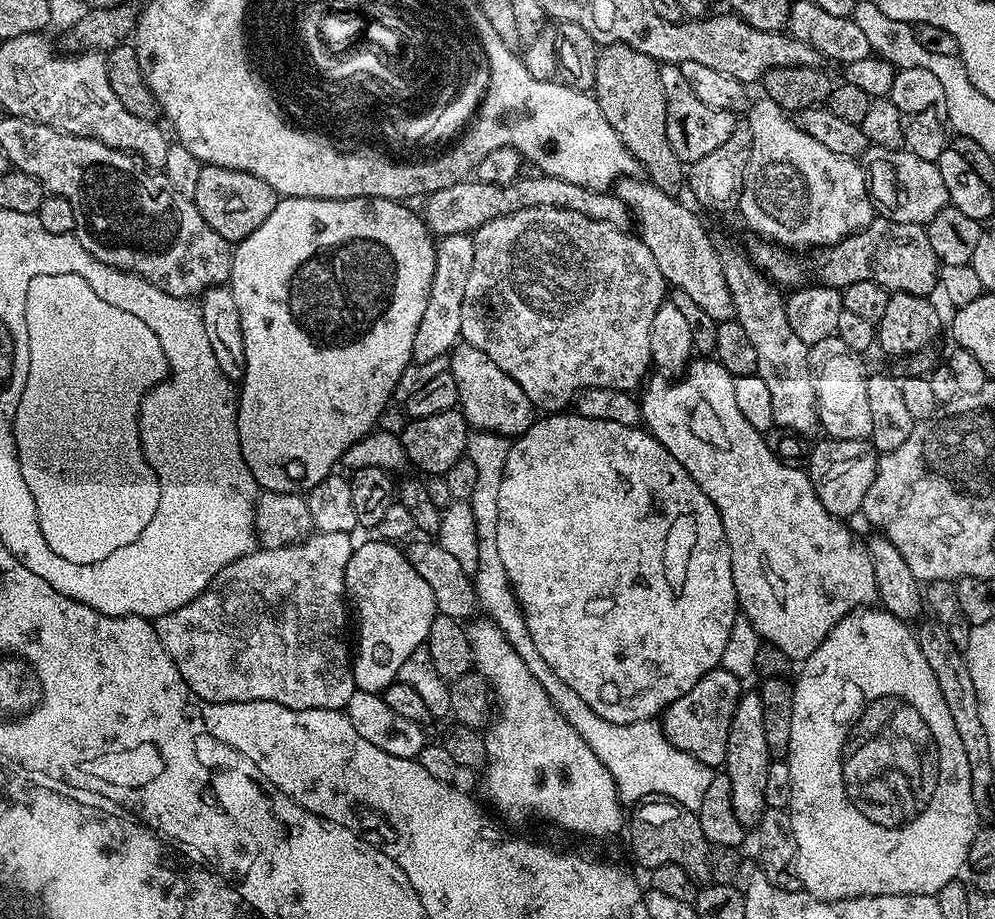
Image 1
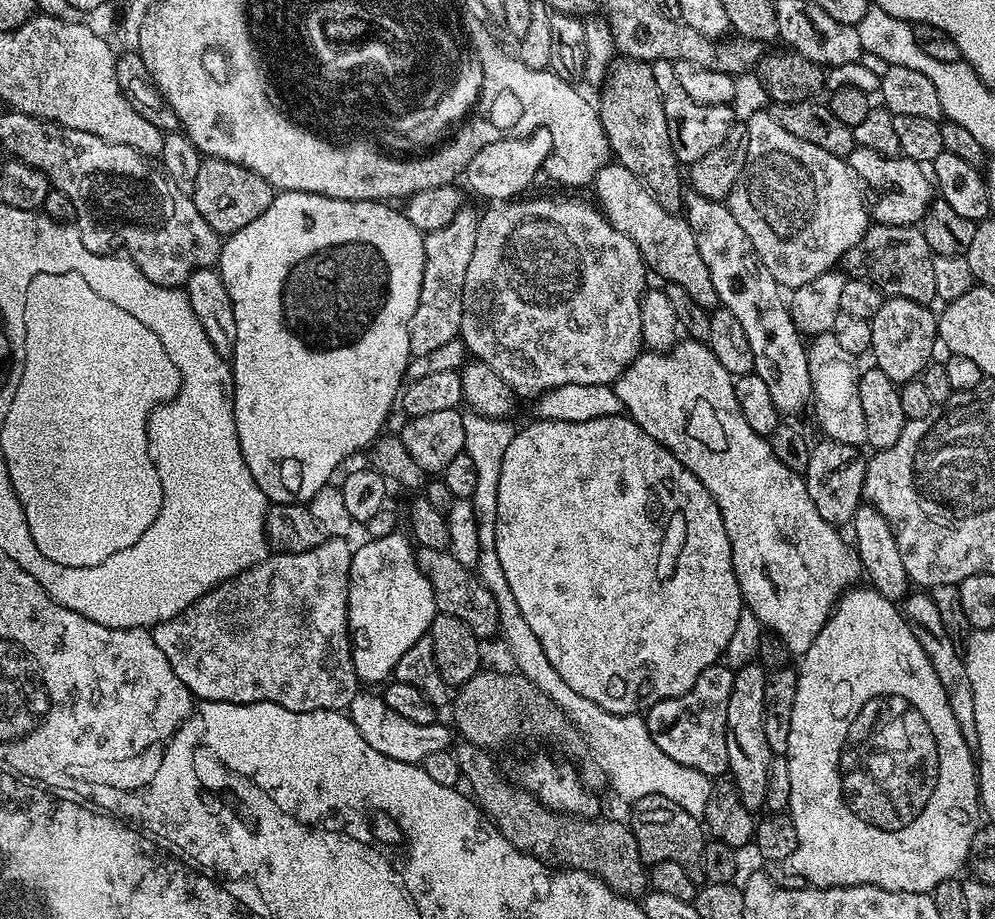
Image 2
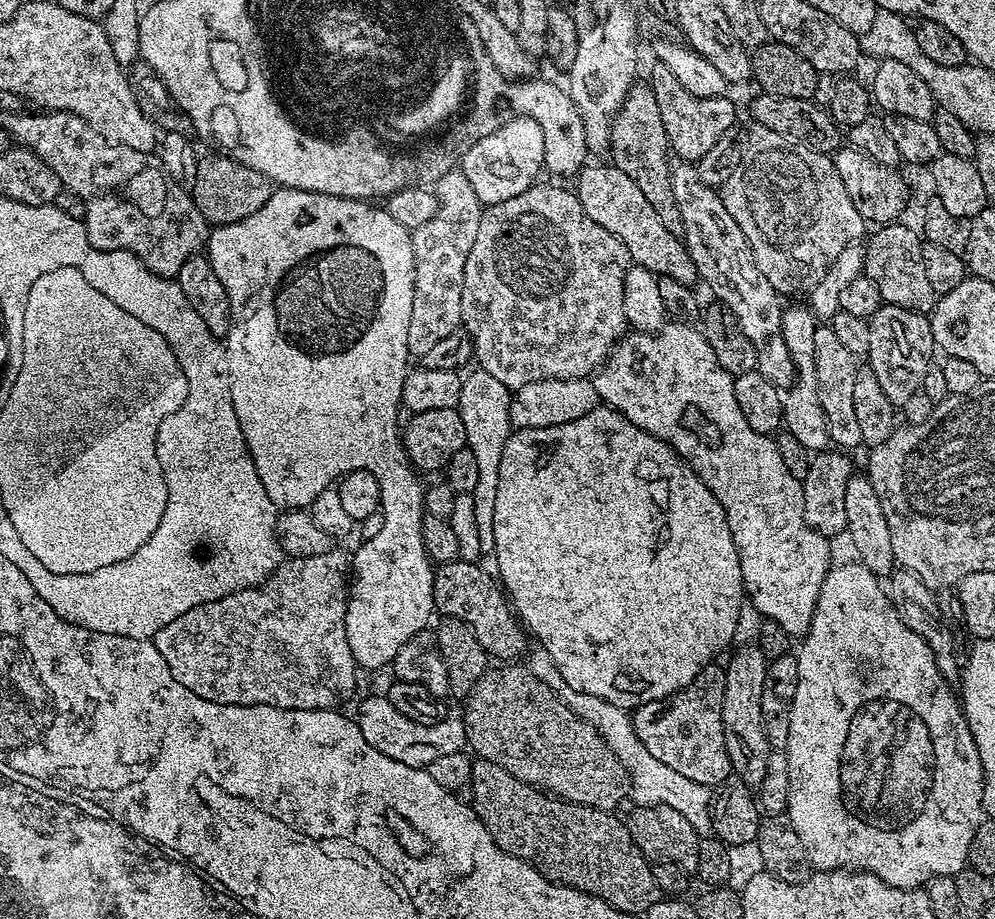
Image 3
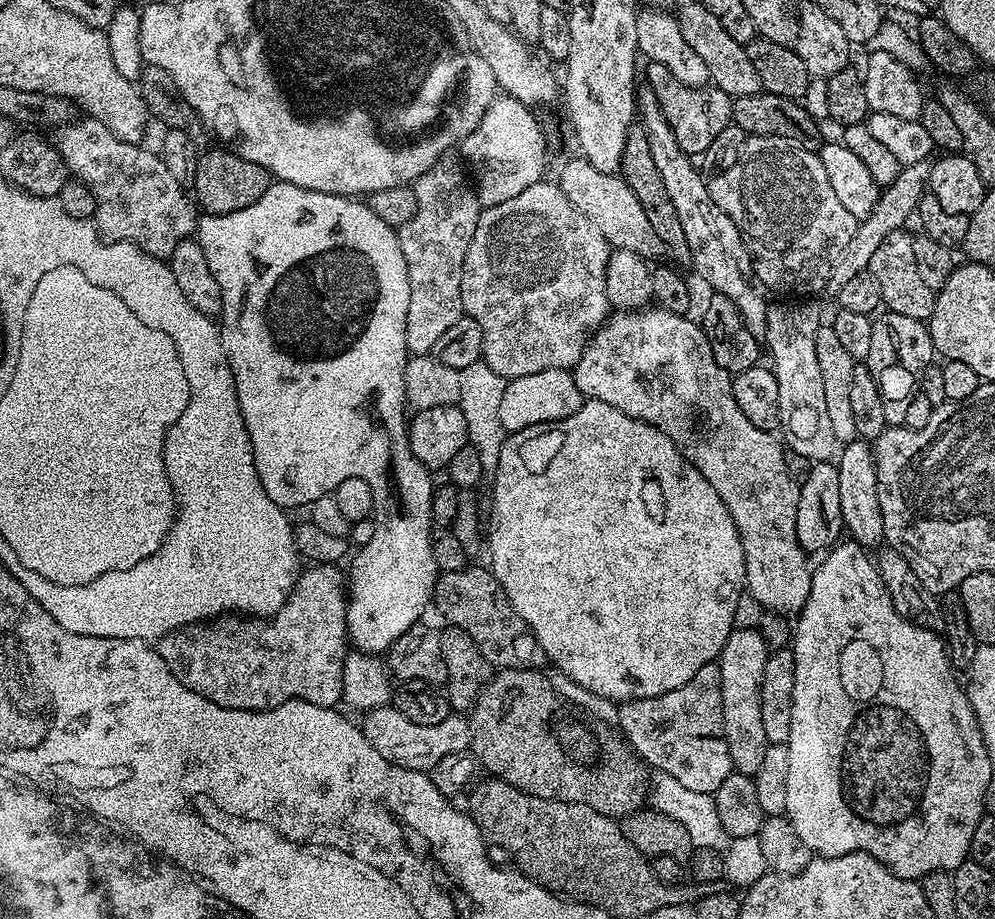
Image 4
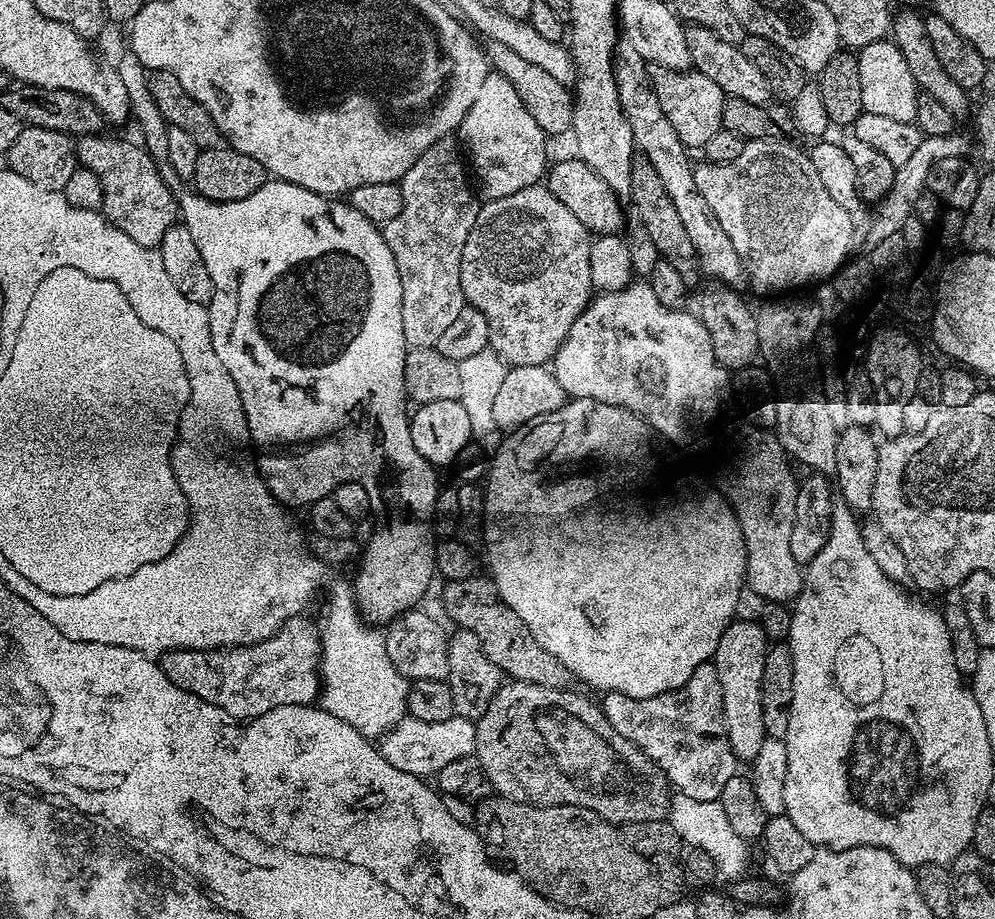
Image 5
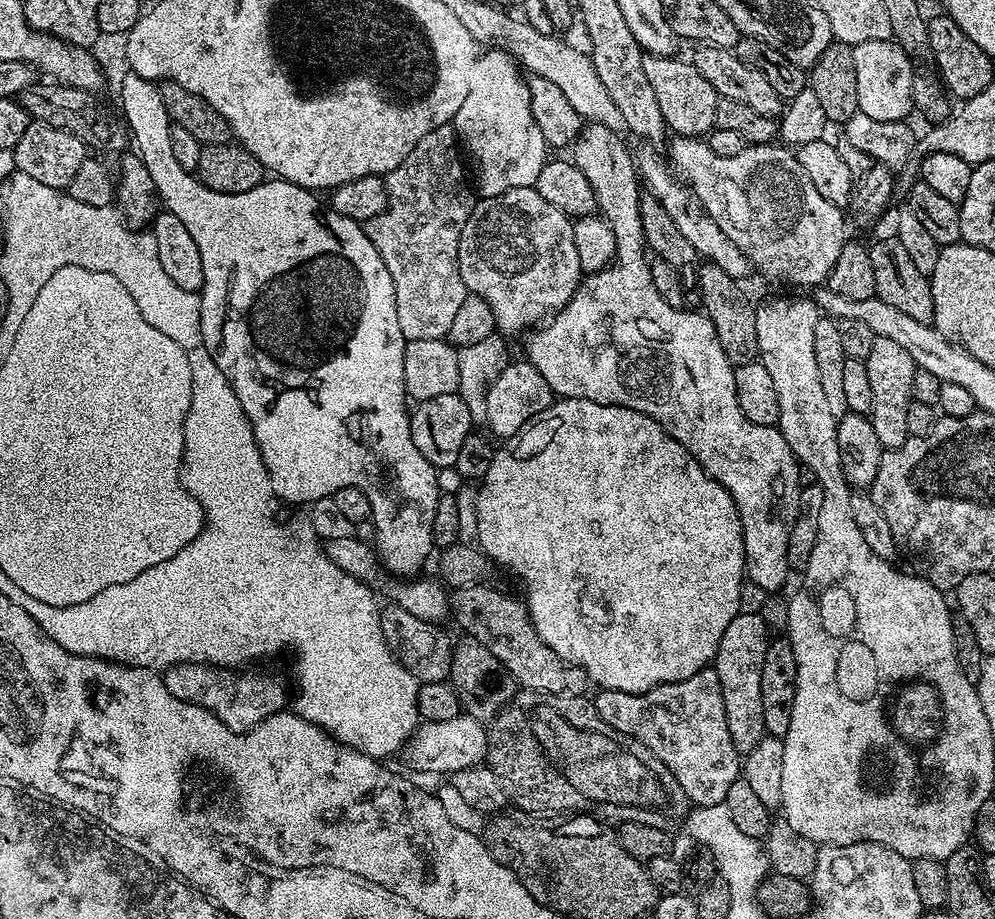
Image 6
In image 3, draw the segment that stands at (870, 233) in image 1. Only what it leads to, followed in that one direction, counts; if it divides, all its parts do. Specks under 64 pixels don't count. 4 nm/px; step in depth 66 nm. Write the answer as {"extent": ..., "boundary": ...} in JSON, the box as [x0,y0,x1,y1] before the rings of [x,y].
{"extent":[866,222,937,313],"boundary":[[[893,222],[875,229],[872,237],[866,240],[866,260],[870,265],[870,275],[874,286],[878,286],[881,301],[906,310],[931,313],[936,307],[937,295],[934,286],[930,286],[926,274],[926,262],[922,262],[922,236],[919,231],[907,228],[904,222]]]}

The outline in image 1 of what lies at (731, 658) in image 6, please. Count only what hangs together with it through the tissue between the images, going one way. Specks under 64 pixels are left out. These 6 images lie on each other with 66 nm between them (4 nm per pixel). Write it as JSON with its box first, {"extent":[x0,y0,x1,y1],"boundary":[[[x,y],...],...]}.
{"extent":[723,691,770,830],"boundary":[[[745,691],[740,697],[738,706],[734,710],[734,718],[730,722],[730,738],[726,746],[726,758],[723,767],[730,778],[730,802],[734,804],[734,814],[745,830],[755,829],[756,823],[768,808],[766,802],[766,770],[770,763],[768,747],[766,746],[766,730],[762,730],[762,698],[759,691]]]}

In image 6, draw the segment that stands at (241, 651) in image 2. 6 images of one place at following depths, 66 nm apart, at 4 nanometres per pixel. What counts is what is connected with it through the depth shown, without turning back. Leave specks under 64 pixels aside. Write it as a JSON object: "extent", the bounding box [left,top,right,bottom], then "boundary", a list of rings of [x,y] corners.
{"extent":[163,664,290,732],"boundary":[[[176,664],[173,668],[163,669],[164,685],[174,698],[182,698],[182,702],[197,704],[214,714],[227,728],[235,732],[248,732],[258,726],[275,712],[285,711],[290,700],[290,692],[284,689],[284,684],[276,676],[268,672],[252,672],[256,670],[233,670],[231,668],[215,668],[213,664]]]}

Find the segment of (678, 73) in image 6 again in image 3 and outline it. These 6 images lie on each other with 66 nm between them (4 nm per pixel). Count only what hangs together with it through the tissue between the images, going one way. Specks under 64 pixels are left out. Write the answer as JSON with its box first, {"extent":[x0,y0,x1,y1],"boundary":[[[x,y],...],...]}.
{"extent":[650,63,737,162],"boundary":[[[653,63],[651,67],[650,87],[658,101],[662,126],[666,126],[669,149],[675,155],[677,152],[681,161],[698,162],[702,154],[707,154],[717,144],[718,138],[722,138],[722,134],[726,134],[726,130],[730,130],[737,123],[736,104],[728,94],[714,98],[698,98],[678,83],[678,78],[674,78],[673,72],[667,66]]]}

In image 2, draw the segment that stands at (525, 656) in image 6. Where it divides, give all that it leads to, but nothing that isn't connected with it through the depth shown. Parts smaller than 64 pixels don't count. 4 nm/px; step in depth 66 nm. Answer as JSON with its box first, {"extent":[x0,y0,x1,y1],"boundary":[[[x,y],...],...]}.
{"extent":[416,548,500,637],"boundary":[[[420,548],[416,554],[416,561],[434,590],[437,612],[454,614],[454,618],[462,618],[462,622],[466,622],[466,626],[470,626],[477,637],[497,635],[500,626],[498,606],[490,590],[486,590],[486,586],[473,569],[462,566],[462,562],[458,562],[458,558],[454,558],[449,551]]]}

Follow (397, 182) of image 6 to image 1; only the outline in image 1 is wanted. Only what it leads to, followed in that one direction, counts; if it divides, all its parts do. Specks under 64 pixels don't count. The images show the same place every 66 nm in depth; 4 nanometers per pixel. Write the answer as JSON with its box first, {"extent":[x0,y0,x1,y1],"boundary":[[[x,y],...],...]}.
{"extent":[412,234,474,363],"boundary":[[[450,234],[436,245],[434,278],[430,286],[430,298],[426,310],[422,313],[422,322],[418,322],[418,334],[414,334],[412,363],[434,362],[434,358],[448,356],[462,337],[462,294],[466,294],[466,282],[470,270],[474,267],[474,242],[468,234]]]}

